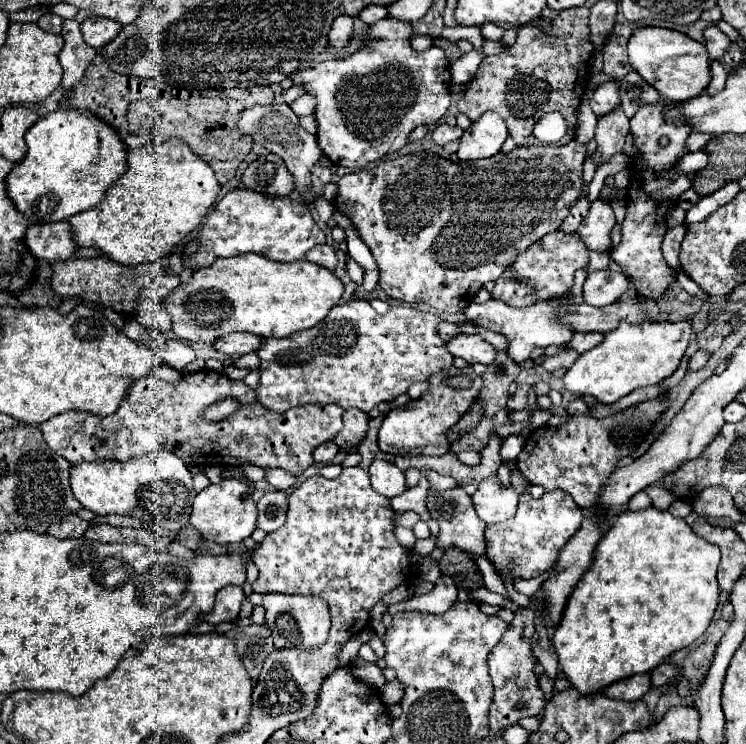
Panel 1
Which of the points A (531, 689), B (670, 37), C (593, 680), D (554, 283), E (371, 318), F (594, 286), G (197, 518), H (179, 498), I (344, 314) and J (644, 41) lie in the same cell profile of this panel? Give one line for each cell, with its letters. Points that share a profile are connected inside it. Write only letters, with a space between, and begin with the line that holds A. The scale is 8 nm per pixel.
A
B J
C
D
E I
F
G
H

